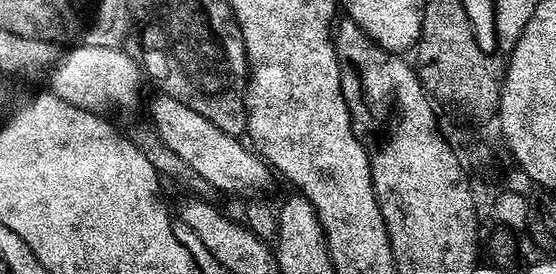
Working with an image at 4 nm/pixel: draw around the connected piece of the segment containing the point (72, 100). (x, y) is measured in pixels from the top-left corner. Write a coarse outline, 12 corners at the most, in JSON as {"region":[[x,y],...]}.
{"region":[[74,48],[48,64],[47,91],[87,112],[140,104],[124,50]]}

